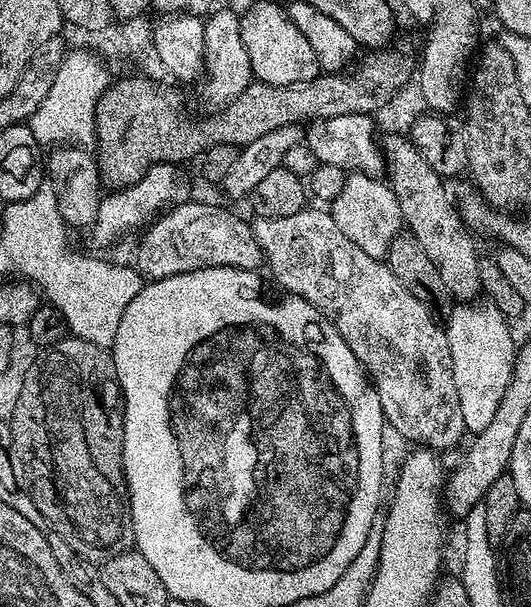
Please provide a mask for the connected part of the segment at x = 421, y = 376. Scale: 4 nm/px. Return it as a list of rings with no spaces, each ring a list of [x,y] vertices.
[[[306,209],[291,213],[291,217],[274,219],[257,217],[252,220],[251,226],[261,246],[264,262],[267,267],[269,263],[269,271],[277,278],[282,292],[306,299],[316,311],[331,320],[343,341],[347,341],[351,353],[355,353],[377,391],[386,424],[392,430],[394,427],[413,445],[424,445],[437,453],[466,438],[463,413],[459,410],[459,389],[455,389],[451,349],[447,345],[444,326],[423,305],[423,301],[419,301],[419,297],[415,297],[407,285],[391,273],[388,262],[367,257],[367,253],[363,253],[363,249],[359,249],[359,245],[355,245],[347,233],[340,231],[339,225],[335,225],[328,210]]]

